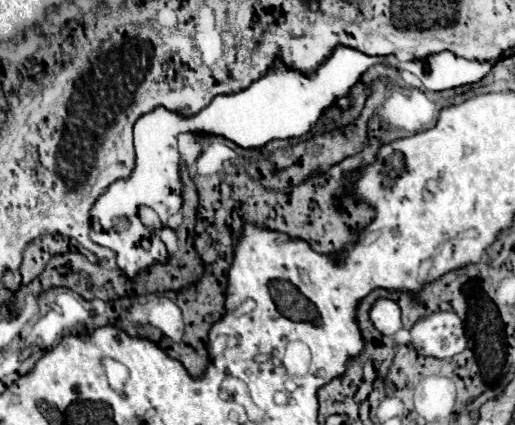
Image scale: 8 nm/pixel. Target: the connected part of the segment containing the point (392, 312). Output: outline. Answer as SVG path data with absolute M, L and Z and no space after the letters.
M380 299L374 303L372 311L370 311L370 319L374 323L374 327L382 333L382 335L394 335L396 331L402 329L400 323L400 309L394 301L390 299Z

